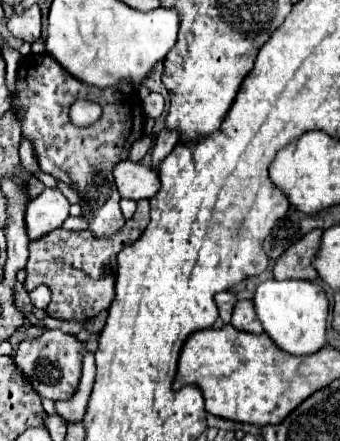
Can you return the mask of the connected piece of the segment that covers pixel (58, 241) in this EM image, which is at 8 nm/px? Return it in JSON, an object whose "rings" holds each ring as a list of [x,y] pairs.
{"rings":[[[138,200],[134,216],[124,224],[120,232],[110,238],[92,238],[88,230],[70,232],[64,228],[56,228],[38,240],[32,240],[28,244],[30,256],[26,264],[26,290],[30,292],[38,284],[46,284],[52,290],[52,300],[46,306],[46,314],[60,320],[86,322],[100,310],[110,308],[116,284],[116,256],[124,246],[136,242],[142,236],[150,220],[148,212],[148,200]]]}

